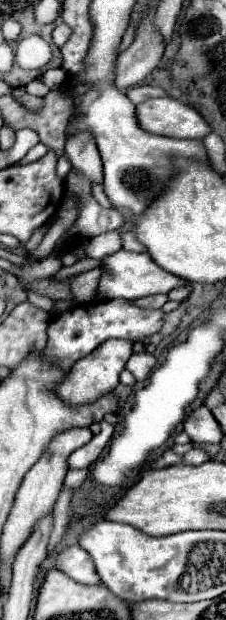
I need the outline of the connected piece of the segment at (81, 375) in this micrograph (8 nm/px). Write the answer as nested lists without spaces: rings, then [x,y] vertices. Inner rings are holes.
[[[109,339],[109,341],[101,343],[93,353],[79,359],[71,367],[65,381],[57,387],[57,393],[73,406],[94,403],[103,393],[117,387],[119,373],[125,369],[131,353],[133,353],[133,343],[127,339]]]

